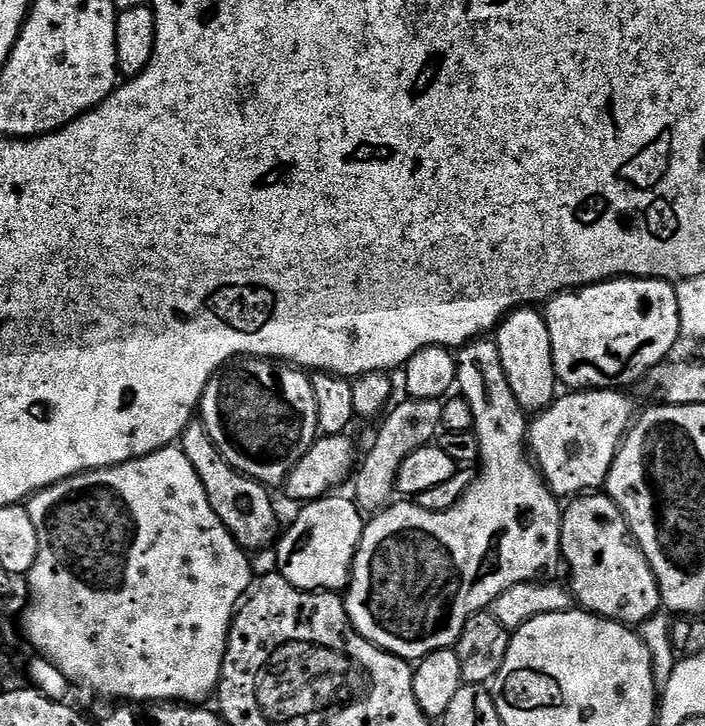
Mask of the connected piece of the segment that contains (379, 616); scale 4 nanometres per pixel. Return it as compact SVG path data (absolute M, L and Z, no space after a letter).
M477 338L469 340L467 344L463 345L455 353L455 357L458 392L459 395L464 397L465 402L467 402L472 411L472 426L480 447L480 458L478 461L480 473L478 471L475 473L472 485L464 492L464 497L454 506L450 506L450 510L431 512L430 510L422 510L415 502L400 502L404 504L396 502L385 508L383 512L375 513L364 525L364 533L352 563L352 574L344 596L344 604L348 608L348 617L354 631L372 644L377 644L382 651L400 656L403 660L409 662L419 662L423 656L429 656L431 652L437 652L443 648L452 648L462 634L467 620L472 615L491 609L492 605L496 603L496 599L506 590L510 590L510 586L527 584L535 581L537 578L551 577L548 576L551 572L556 572L559 568L561 571L562 568L562 557L560 554L562 504L558 497L553 494L552 489L544 483L540 469L530 459L530 449L527 445L530 420L526 415L526 410L518 402L518 398L514 398L514 390L510 390L510 382L506 378L506 370L502 366L502 354L498 350L495 339Z

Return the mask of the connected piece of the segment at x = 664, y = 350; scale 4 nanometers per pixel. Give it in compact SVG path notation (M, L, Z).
M622 276L614 280L603 280L601 284L587 284L585 288L574 288L566 292L560 292L556 296L553 296L551 300L547 301L546 307L548 309L543 309L542 315L544 317L544 321L546 322L546 326L550 330L550 342L552 343L552 357L554 358L554 370L556 371L557 381L561 385L565 384L565 389L568 390L599 390L602 388L614 388L619 389L621 386L628 386L624 384L632 384L635 380L643 381L645 377L647 377L648 373L652 371L652 369L656 368L659 364L665 363L669 359L668 356L672 351L676 348L676 343L682 340L680 335L680 324L679 324L679 308L678 308L678 294L676 293L676 284L669 282L667 280L650 280L647 276Z

